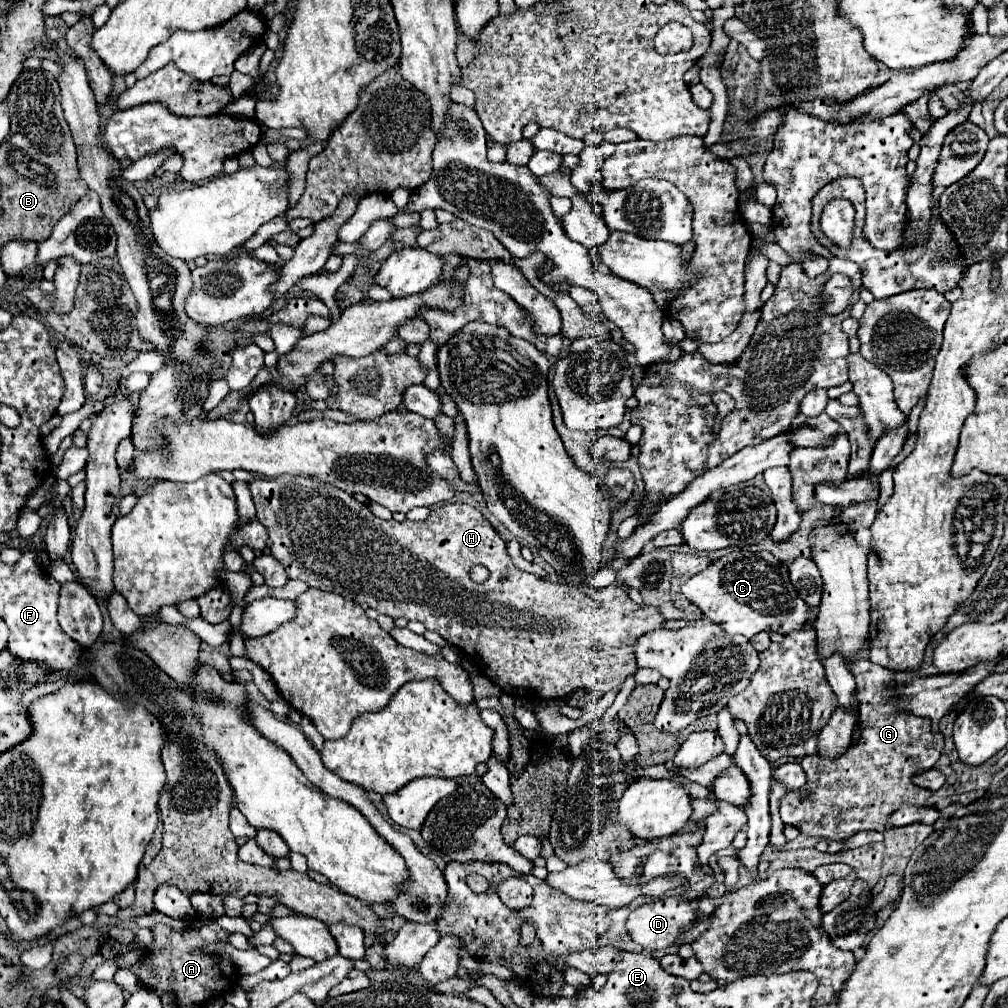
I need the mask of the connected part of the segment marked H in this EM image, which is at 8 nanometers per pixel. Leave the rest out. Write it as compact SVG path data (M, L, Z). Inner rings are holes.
M278 476L272 480L258 478L250 484L258 520L266 526L272 540L272 556L284 566L288 578L302 580L310 588L340 594L374 608L378 614L392 618L418 620L426 630L438 632L448 644L458 646L482 660L482 672L516 698L528 702L562 700L580 688L608 692L638 670L634 658L636 640L652 630L662 628L664 618L654 606L638 606L628 596L628 586L596 590L590 586L552 584L534 574L518 570L506 554L506 544L470 504L442 504L422 522L396 522L376 518L366 504L360 504L348 492L342 492L316 478ZM484 564L490 572L482 584L470 578L470 568ZM512 620L528 620L528 632L510 624Z

